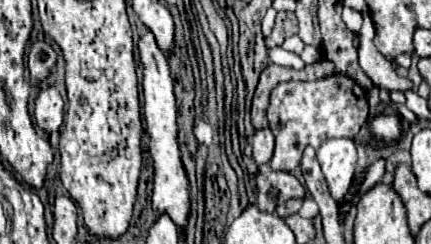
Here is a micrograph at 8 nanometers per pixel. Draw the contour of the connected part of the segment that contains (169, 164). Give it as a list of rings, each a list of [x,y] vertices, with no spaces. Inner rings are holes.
[[[151,30],[139,38],[139,56],[143,62],[143,96],[145,96],[145,120],[147,132],[151,136],[151,154],[155,162],[155,186],[153,186],[153,210],[167,212],[175,224],[183,226],[189,216],[189,180],[185,176],[181,154],[177,146],[177,108],[173,96],[173,78],[169,70],[167,54],[157,46]]]

